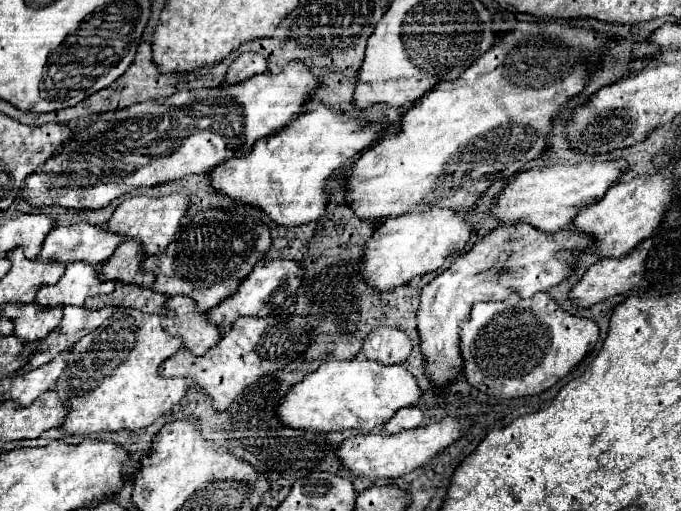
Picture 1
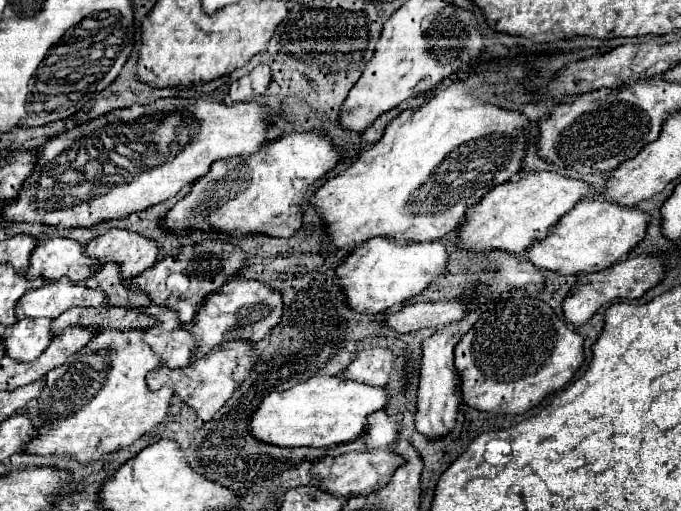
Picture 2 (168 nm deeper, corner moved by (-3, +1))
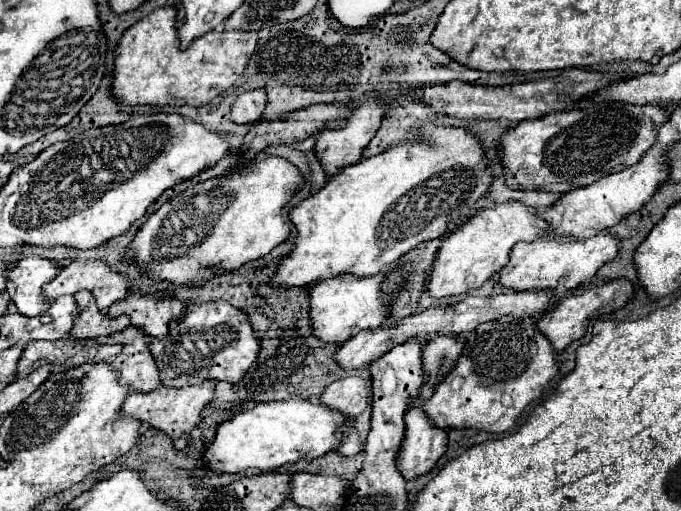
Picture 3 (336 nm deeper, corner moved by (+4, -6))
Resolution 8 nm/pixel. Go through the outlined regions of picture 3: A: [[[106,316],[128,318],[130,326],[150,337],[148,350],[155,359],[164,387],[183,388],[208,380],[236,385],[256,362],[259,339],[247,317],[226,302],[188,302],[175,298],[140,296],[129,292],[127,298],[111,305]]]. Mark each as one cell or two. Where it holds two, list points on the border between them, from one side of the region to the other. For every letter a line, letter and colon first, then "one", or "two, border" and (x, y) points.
A: two, border (188, 302), (182, 313), (167, 324), (165, 335), (161, 338), (150, 338)

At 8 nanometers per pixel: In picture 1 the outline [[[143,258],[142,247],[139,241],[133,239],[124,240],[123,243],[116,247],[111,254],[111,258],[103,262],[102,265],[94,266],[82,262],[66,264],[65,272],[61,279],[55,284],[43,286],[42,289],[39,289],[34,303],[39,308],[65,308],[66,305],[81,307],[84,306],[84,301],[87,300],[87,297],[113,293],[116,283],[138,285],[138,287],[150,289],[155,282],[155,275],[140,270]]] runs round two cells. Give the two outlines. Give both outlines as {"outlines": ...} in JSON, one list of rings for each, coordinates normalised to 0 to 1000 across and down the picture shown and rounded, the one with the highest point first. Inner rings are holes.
{"outlines":[[[[182,470],[170,483],[163,505],[141,521],[148,550],[203,558],[211,566],[223,564],[228,538],[206,528],[211,501],[204,472]]],[[[120,513],[101,515],[84,554],[57,566],[50,593],[57,603],[90,601],[97,597],[119,601],[128,581],[159,577],[169,569],[170,552],[148,550],[141,521]]]]}

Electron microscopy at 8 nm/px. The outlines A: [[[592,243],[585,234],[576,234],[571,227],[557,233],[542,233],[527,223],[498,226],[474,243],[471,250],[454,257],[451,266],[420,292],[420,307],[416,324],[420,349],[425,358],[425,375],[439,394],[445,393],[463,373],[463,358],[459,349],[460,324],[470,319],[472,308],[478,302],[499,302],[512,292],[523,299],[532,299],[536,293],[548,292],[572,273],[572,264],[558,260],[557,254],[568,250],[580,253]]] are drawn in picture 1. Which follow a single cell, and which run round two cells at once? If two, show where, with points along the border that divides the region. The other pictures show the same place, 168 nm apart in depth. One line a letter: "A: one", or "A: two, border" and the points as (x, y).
A: one

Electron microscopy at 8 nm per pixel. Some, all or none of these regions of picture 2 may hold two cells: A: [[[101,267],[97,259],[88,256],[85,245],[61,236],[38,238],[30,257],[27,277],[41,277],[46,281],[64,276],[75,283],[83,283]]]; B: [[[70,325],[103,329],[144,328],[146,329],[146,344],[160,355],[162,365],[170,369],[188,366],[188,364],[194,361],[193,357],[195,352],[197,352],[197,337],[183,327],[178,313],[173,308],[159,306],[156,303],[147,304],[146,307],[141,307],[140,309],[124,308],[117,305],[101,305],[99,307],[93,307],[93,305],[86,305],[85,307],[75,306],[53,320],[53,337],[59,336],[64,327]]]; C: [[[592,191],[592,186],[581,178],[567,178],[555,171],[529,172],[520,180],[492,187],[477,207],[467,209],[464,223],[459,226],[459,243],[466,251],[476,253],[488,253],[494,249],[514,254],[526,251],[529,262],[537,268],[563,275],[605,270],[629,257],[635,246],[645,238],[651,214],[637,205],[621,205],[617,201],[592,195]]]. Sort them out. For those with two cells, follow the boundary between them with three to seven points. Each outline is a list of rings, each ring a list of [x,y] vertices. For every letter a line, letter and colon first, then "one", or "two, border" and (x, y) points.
A: one
B: two, border (139, 309), (151, 315), (156, 321), (146, 329)
C: two, border (592, 195), (583, 198), (570, 209), (553, 226), (546, 237), (535, 241), (527, 251)

